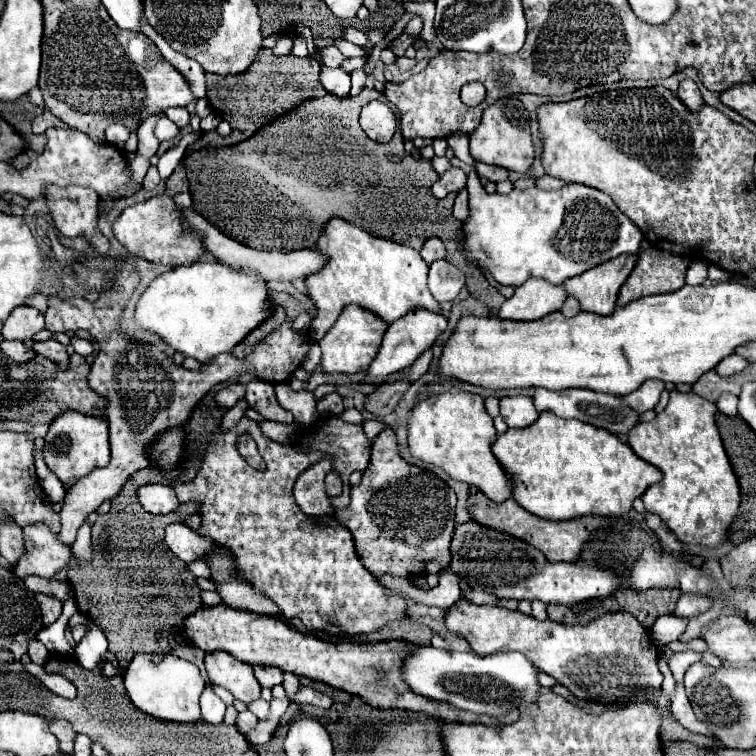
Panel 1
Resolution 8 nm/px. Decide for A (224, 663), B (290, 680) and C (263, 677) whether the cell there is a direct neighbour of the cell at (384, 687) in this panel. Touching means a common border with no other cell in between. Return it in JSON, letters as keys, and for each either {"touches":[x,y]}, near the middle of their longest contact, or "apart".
{"A":{"touches":[230,655]},"B":{"touches":[292,673]},"C":{"touches":[270,665]}}

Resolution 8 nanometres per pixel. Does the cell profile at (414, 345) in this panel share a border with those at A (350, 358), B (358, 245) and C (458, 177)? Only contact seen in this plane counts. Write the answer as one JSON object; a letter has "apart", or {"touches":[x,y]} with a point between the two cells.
{"A":{"touches":[377,349]},"B":{"touches":[415,310]},"C":"apart"}

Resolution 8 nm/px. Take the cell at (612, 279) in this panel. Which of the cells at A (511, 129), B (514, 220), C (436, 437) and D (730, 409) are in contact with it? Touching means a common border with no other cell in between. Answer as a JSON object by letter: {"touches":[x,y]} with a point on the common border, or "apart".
{"A":"apart","B":{"touches":[598,265]},"C":"apart","D":"apart"}

